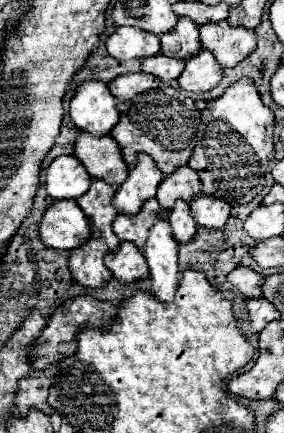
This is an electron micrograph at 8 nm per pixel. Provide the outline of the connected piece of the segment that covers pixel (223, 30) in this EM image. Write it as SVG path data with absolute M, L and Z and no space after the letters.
M226 20L202 24L198 30L202 48L210 50L224 68L238 64L252 52L252 48L256 48L254 30L246 30L242 26L230 26Z

